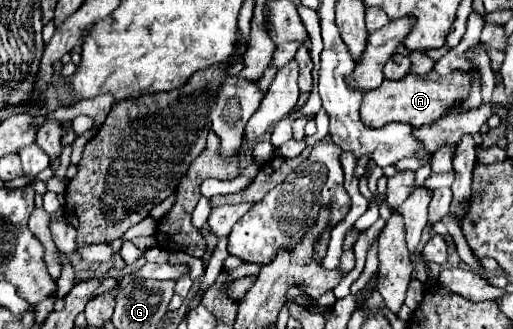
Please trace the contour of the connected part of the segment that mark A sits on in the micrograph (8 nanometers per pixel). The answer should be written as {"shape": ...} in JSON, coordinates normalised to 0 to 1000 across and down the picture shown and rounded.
{"shape":[[[848,213],[832,225],[797,225],[786,243],[747,243],[747,255],[731,274],[719,274],[715,292],[708,292],[708,371],[723,389],[750,383],[758,371],[789,371],[809,377],[809,389],[825,377],[844,377],[856,359],[864,359],[887,316],[903,310],[918,274],[926,213],[910,219],[879,219],[871,231],[856,231]]]}

